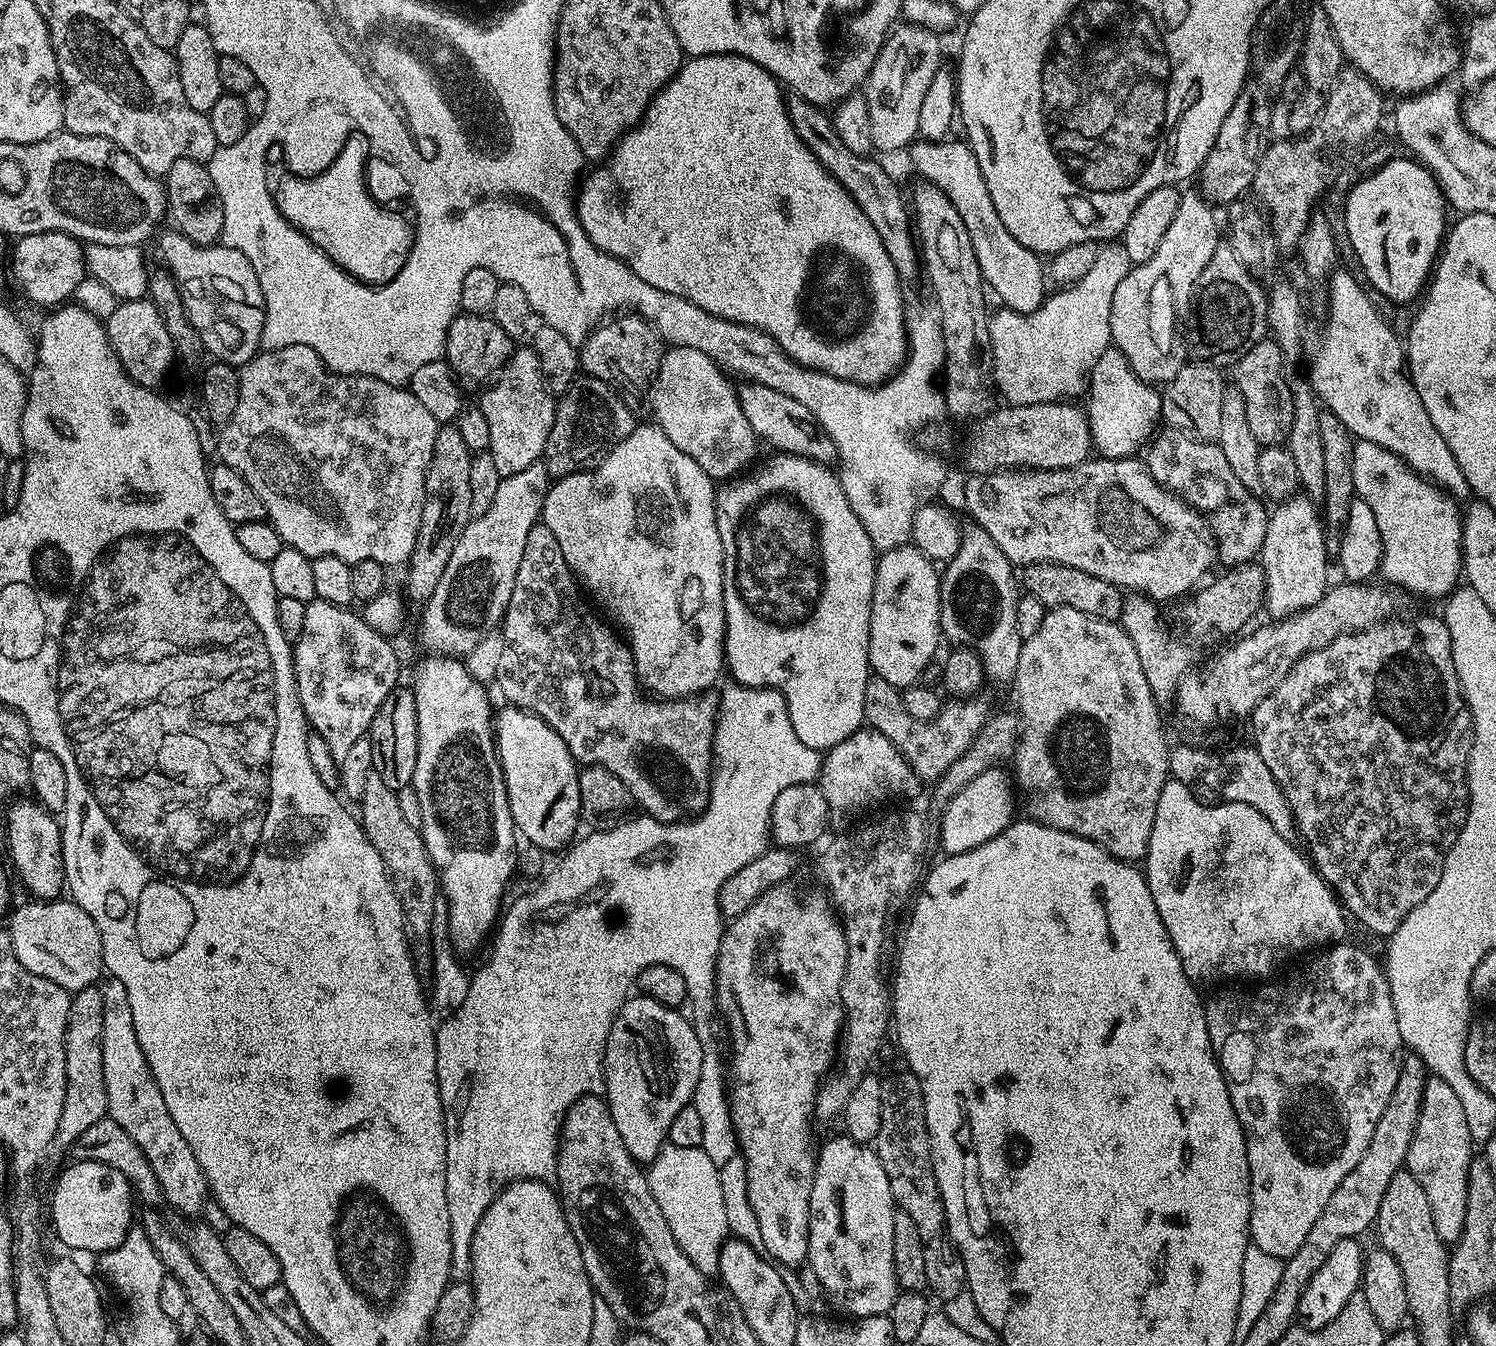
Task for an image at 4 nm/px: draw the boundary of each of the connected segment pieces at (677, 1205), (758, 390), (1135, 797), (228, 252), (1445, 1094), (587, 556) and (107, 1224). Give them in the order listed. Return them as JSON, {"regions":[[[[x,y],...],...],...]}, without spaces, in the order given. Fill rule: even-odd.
{"regions":[[[[665,1143],[650,1165],[650,1183],[658,1206],[662,1206],[666,1226],[670,1226],[670,1234],[674,1234],[674,1242],[682,1246],[686,1258],[698,1266],[702,1275],[712,1278],[720,1271],[720,1248],[729,1235],[728,1204],[724,1201],[720,1172],[711,1154],[704,1151],[703,1147]]],[[[751,382],[741,383],[736,388],[736,396],[742,406],[742,414],[746,414],[746,422],[750,422],[750,430],[754,430],[757,441],[776,448],[777,453],[792,456],[809,456],[820,464],[831,465],[837,459],[836,447],[829,436],[821,433],[814,414],[802,406],[790,394],[782,394],[782,390],[770,390],[770,386],[762,386]]],[[[1073,608],[1048,610],[1038,632],[1021,643],[1018,670],[1014,681],[1015,688],[1016,700],[1020,703],[1018,715],[1022,721],[1022,727],[1020,742],[1016,745],[1014,757],[1014,765],[1016,764],[1014,784],[1022,797],[1023,807],[1024,804],[1028,807],[1027,815],[1054,830],[1062,830],[1086,838],[1102,846],[1112,856],[1117,856],[1119,860],[1143,861],[1148,855],[1150,830],[1154,830],[1154,814],[1158,810],[1158,798],[1162,794],[1162,786],[1170,779],[1168,771],[1170,743],[1168,744],[1168,736],[1164,733],[1164,720],[1160,717],[1161,705],[1150,690],[1150,682],[1142,670],[1138,650],[1134,650],[1134,642],[1128,637],[1128,631],[1120,627],[1115,620],[1103,620],[1097,616],[1082,614],[1082,610]]],[[[161,231],[160,256],[164,259],[163,267],[171,272],[172,280],[178,286],[182,302],[186,306],[186,314],[198,330],[198,338],[202,338],[204,351],[209,357],[233,366],[243,366],[254,359],[256,353],[261,351],[260,339],[264,325],[264,299],[262,286],[258,286],[258,274],[254,274],[254,266],[242,254],[233,248],[225,248],[223,243],[217,242],[211,246],[196,244],[187,240],[178,231]]],[[[1429,1078],[1424,1082],[1422,1110],[1418,1114],[1418,1126],[1414,1130],[1414,1138],[1410,1142],[1410,1150],[1406,1161],[1406,1171],[1418,1178],[1418,1186],[1426,1194],[1430,1202],[1430,1218],[1434,1218],[1434,1230],[1438,1230],[1438,1238],[1451,1246],[1462,1234],[1462,1226],[1466,1222],[1466,1186],[1468,1185],[1468,1167],[1474,1159],[1474,1145],[1470,1138],[1470,1129],[1466,1127],[1466,1113],[1462,1111],[1462,1102],[1454,1094],[1454,1089],[1447,1082]]],[[[641,423],[626,438],[622,438],[610,450],[610,454],[587,472],[575,472],[569,476],[559,477],[549,487],[544,503],[542,523],[550,526],[550,534],[558,542],[562,550],[562,558],[570,566],[573,576],[585,589],[588,588],[600,599],[600,604],[624,627],[623,635],[626,643],[632,649],[632,661],[636,667],[636,679],[645,693],[656,698],[679,700],[682,696],[704,694],[708,688],[723,673],[726,668],[724,658],[724,555],[722,554],[722,538],[718,538],[716,525],[716,489],[712,477],[690,458],[690,454],[682,454],[670,438],[655,423]]],[[[72,1162],[52,1188],[52,1228],[68,1248],[101,1254],[114,1250],[133,1227],[134,1191],[118,1170],[102,1162]]]]}

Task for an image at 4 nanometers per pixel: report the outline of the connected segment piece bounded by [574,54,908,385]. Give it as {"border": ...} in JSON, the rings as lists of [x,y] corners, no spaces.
{"border":[[[726,54],[685,59],[675,78],[649,102],[640,123],[629,128],[617,140],[607,159],[593,168],[596,169],[579,181],[574,196],[576,216],[580,219],[582,230],[594,246],[628,264],[630,270],[642,278],[642,282],[650,282],[650,286],[658,286],[658,290],[666,290],[666,294],[678,294],[678,298],[686,298],[712,316],[760,328],[770,334],[778,346],[782,346],[791,360],[816,372],[825,372],[855,384],[870,385],[882,384],[899,372],[908,355],[906,303],[904,292],[900,289],[900,275],[894,270],[894,262],[890,262],[890,254],[886,254],[886,246],[882,246],[882,238],[878,238],[878,230],[870,226],[870,218],[858,210],[854,198],[846,194],[843,186],[824,169],[822,162],[818,162],[806,142],[798,138],[788,117],[786,96],[780,81],[758,66],[758,62]]]}

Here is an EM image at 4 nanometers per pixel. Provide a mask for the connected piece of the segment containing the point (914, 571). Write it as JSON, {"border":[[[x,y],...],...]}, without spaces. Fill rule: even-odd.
{"border":[[[911,543],[891,548],[876,561],[868,666],[895,688],[903,690],[917,683],[927,670],[936,647],[942,644],[940,578],[937,565]]]}

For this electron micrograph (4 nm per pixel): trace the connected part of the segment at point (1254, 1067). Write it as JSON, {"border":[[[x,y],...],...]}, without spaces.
{"border":[[[1337,942],[1325,947],[1319,954],[1311,957],[1313,960],[1305,968],[1290,973],[1285,980],[1260,982],[1257,983],[1260,984],[1257,988],[1248,988],[1245,992],[1220,992],[1204,1006],[1212,1050],[1220,1063],[1230,1102],[1234,1106],[1234,1114],[1244,1131],[1246,1158],[1250,1170],[1250,1190],[1247,1193],[1250,1197],[1248,1234],[1255,1248],[1265,1251],[1266,1254],[1274,1254],[1274,1258],[1282,1261],[1289,1260],[1298,1251],[1298,1246],[1302,1246],[1306,1234],[1310,1234],[1314,1222],[1318,1222],[1322,1210],[1326,1210],[1326,1202],[1330,1202],[1334,1190],[1338,1190],[1338,1182],[1342,1182],[1342,1178],[1346,1178],[1346,1174],[1350,1174],[1350,1170],[1358,1166],[1358,1158],[1366,1154],[1366,1146],[1370,1146],[1374,1126],[1378,1126],[1378,1118],[1382,1118],[1387,1104],[1390,1103],[1390,1094],[1394,1094],[1394,1086],[1398,1086],[1402,1062],[1406,1055],[1404,1039],[1398,1030],[1394,998],[1390,994],[1388,977],[1384,974],[1381,961],[1377,957],[1375,960],[1366,949],[1355,948],[1348,943]]]}

